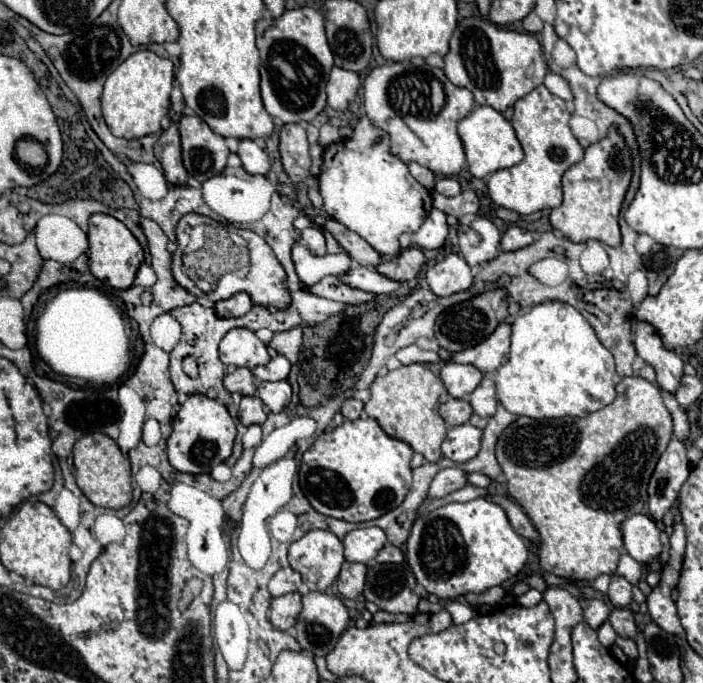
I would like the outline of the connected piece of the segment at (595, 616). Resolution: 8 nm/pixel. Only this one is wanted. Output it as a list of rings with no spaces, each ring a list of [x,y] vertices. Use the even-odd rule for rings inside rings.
[[[596,598],[584,600],[582,606],[584,606],[584,620],[586,620],[594,630],[596,630],[596,628],[608,618],[608,614],[610,614],[610,608],[608,608],[602,600],[596,600]]]

